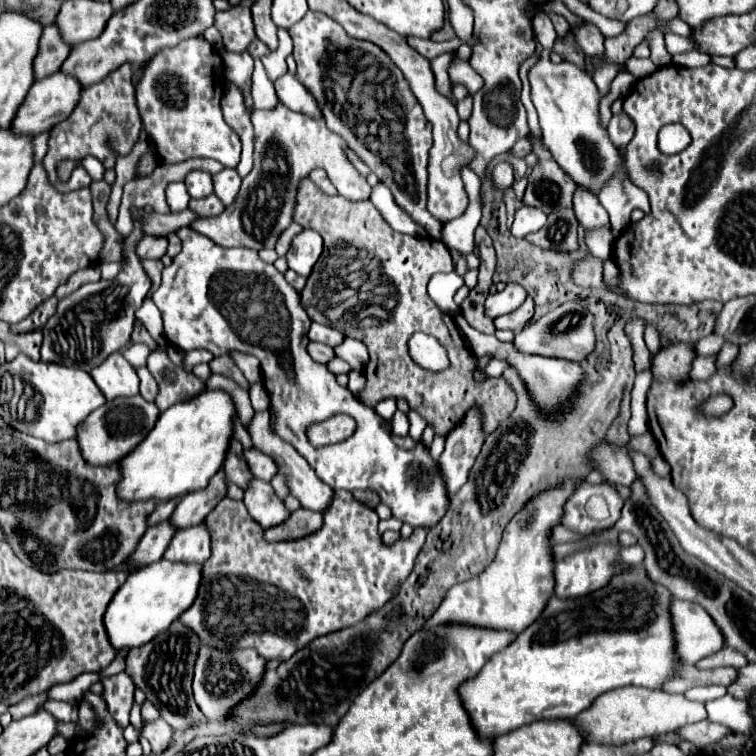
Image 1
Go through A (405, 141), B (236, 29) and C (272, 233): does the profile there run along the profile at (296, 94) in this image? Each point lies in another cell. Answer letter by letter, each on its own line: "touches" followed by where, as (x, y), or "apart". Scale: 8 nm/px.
A: touches (312, 94)
B: apart
C: touches (299, 111)

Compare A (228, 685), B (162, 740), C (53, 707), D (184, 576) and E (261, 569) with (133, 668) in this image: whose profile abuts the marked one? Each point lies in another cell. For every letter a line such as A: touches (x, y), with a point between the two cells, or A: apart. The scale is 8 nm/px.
A: touches (192, 680)
B: touches (166, 722)
C: apart
D: touches (155, 636)
E: touches (191, 630)

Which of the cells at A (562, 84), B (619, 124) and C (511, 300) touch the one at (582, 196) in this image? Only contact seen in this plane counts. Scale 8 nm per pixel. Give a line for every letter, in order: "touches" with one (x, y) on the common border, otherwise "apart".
A: touches (588, 189)
B: apart
C: apart

